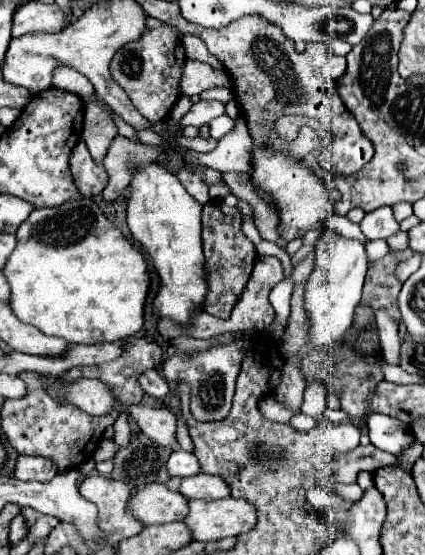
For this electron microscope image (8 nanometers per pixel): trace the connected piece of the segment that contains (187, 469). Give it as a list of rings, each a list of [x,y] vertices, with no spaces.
[[[176,449],[170,459],[168,459],[168,471],[172,477],[190,477],[190,475],[198,475],[200,473],[200,461],[194,453]]]

